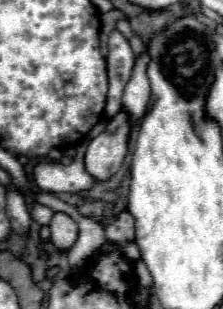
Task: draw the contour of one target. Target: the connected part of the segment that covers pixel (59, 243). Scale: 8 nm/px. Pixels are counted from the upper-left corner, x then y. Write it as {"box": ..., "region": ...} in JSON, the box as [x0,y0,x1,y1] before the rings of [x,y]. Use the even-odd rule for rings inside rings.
{"box":[50,213,78,249],"region":[[[54,213],[52,221],[50,221],[50,237],[52,237],[52,243],[60,249],[68,249],[76,243],[78,239],[78,225],[76,221],[66,215],[66,213]]]}

